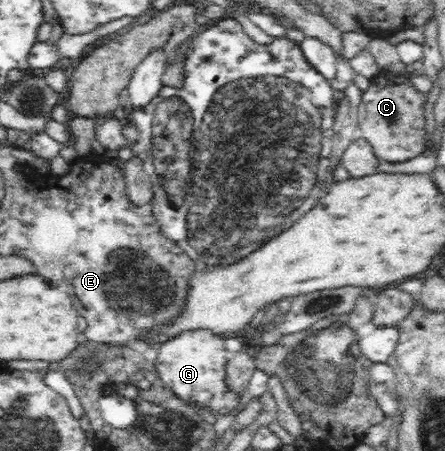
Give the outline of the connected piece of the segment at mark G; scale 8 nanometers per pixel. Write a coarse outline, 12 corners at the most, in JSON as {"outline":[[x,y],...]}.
{"outline":[[181,333],[158,349],[160,379],[217,418],[235,412],[226,339]]}

